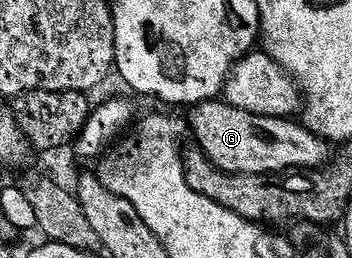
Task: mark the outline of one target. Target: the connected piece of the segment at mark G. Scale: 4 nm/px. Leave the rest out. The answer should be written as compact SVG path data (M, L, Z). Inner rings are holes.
M224 100L200 102L188 113L187 126L197 141L196 149L202 150L217 170L228 174L304 172L319 170L331 161L330 143L293 118L255 116L255 112L243 112Z

